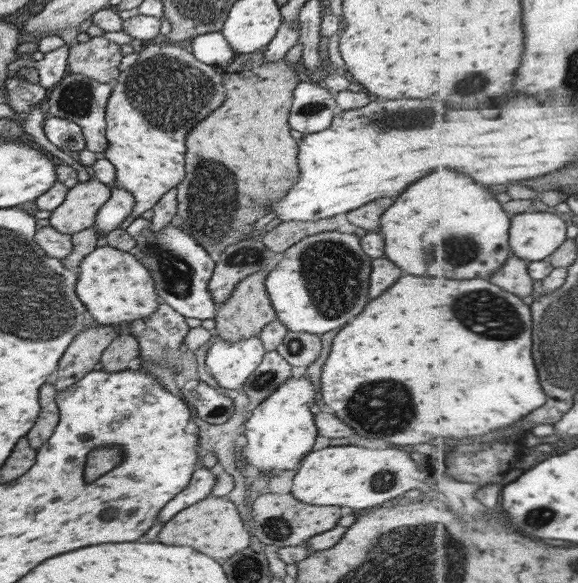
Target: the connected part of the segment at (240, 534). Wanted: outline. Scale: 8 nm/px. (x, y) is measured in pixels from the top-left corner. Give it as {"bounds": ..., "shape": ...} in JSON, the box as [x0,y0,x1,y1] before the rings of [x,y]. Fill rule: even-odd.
{"bounds":[159,496,250,558],"shape":[[[209,496],[205,500],[195,502],[193,506],[177,512],[169,522],[165,522],[165,526],[159,532],[159,542],[161,544],[183,544],[183,546],[191,546],[197,552],[203,552],[211,558],[229,558],[231,554],[245,550],[250,544],[250,537],[247,530],[243,530],[241,526],[241,518],[235,510],[236,506],[225,496],[215,498]]]}

